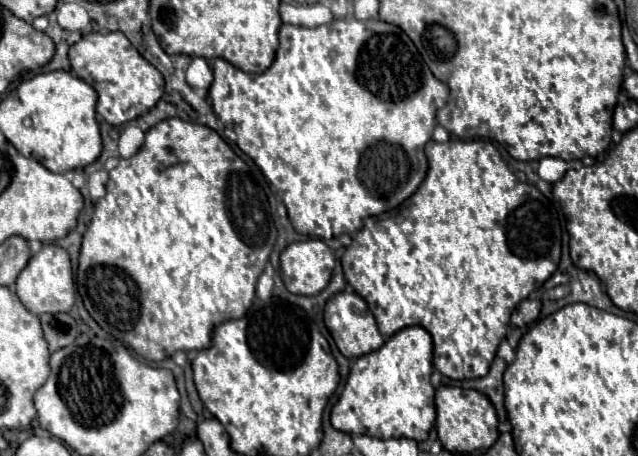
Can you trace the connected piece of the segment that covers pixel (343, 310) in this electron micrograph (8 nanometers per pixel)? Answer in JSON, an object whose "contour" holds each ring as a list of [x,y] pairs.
{"contour":[[[341,291],[337,293],[335,297],[331,297],[325,305],[325,325],[335,341],[335,345],[339,347],[339,351],[351,359],[351,357],[361,357],[369,351],[375,351],[379,349],[385,339],[381,337],[379,329],[377,329],[377,323],[375,323],[375,317],[373,313],[367,309],[367,303],[357,295],[357,293],[347,293],[347,291]]]}

